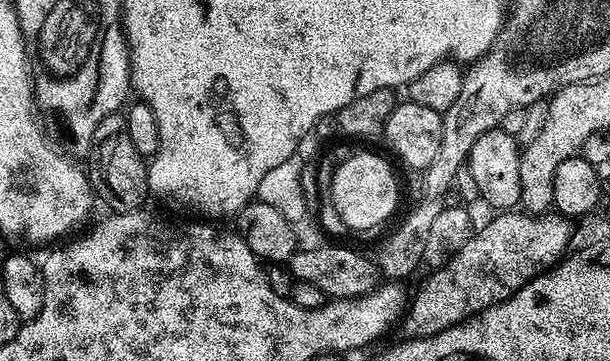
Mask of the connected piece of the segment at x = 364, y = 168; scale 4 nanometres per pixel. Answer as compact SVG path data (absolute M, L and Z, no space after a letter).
M353 151L333 176L332 198L339 217L353 233L368 232L395 214L400 188L396 185L391 166L382 157L372 152Z

